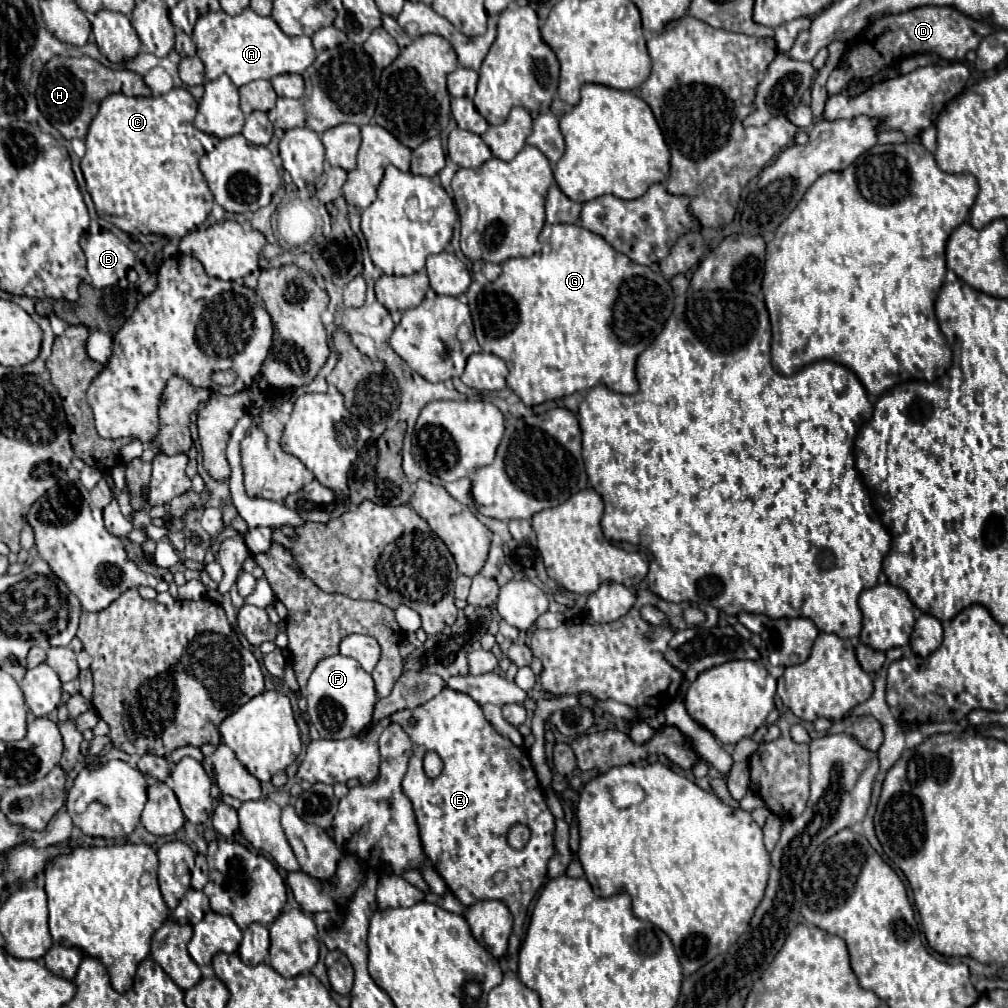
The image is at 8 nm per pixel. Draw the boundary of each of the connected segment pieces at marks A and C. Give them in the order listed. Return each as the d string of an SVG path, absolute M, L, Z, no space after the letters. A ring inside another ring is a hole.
M249 8L237 16L229 16L223 10L207 12L207 16L201 16L193 28L193 42L197 44L197 56L205 64L205 76L215 80L221 74L227 74L235 86L259 78L269 80L285 72L301 74L315 60L309 36L287 36L271 16L259 16Z
M173 88L171 92L163 94L163 96L149 96L149 98L129 98L125 94L111 94L107 96L103 102L101 102L101 108L97 112L97 116L93 118L91 126L89 126L89 132L87 132L87 152L85 156L81 158L81 170L83 170L83 176L85 176L85 182L87 182L87 192L91 194L93 202L95 202L95 208L97 208L97 214L101 218L105 218L107 222L115 224L117 228L121 228L123 232L127 234L161 234L161 236L167 236L171 240L181 240L185 234L189 234L191 230L199 228L207 216L211 214L211 208L215 204L213 196L211 196L211 190L199 170L199 159L204 154L201 140L203 138L207 140L209 137L212 140L214 136L205 134L196 128L193 128L193 118L197 114L197 102L195 98L185 90L185 88Z

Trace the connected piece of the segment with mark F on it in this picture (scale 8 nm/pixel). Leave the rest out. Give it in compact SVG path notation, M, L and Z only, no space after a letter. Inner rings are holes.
M335 654L317 664L309 682L305 686L307 698L307 712L311 716L313 726L321 734L321 738L349 738L357 736L365 726L369 726L373 718L373 706L377 702L375 682L371 674L367 674L361 664L353 658Z

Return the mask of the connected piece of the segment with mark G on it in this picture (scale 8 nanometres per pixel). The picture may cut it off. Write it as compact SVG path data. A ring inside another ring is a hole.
M545 224L539 240L543 244L543 250L539 254L533 254L531 258L511 258L511 260L503 262L501 264L503 266L501 276L483 288L483 292L479 296L481 310L479 310L479 306L473 310L475 334L477 334L481 350L491 352L491 354L505 360L505 364L509 368L507 386L523 400L525 406L535 406L535 404L541 404L547 400L563 398L563 396L569 396L573 392L589 390L589 388L599 386L599 384L605 384L607 388L611 388L613 392L619 392L619 394L635 394L639 390L639 382L635 378L637 356L663 330L663 324L667 322L667 318L671 316L671 310L673 310L673 292L671 292L669 280L665 280L659 272L653 272L649 266L635 264L633 260L629 260L621 252L615 252L611 248L611 244L607 244L599 234L593 234L593 232L589 232L577 224Z

